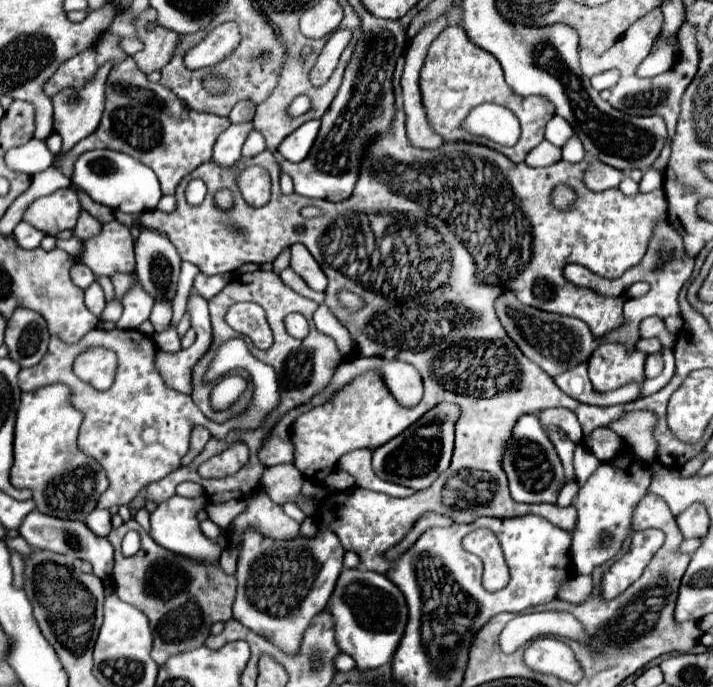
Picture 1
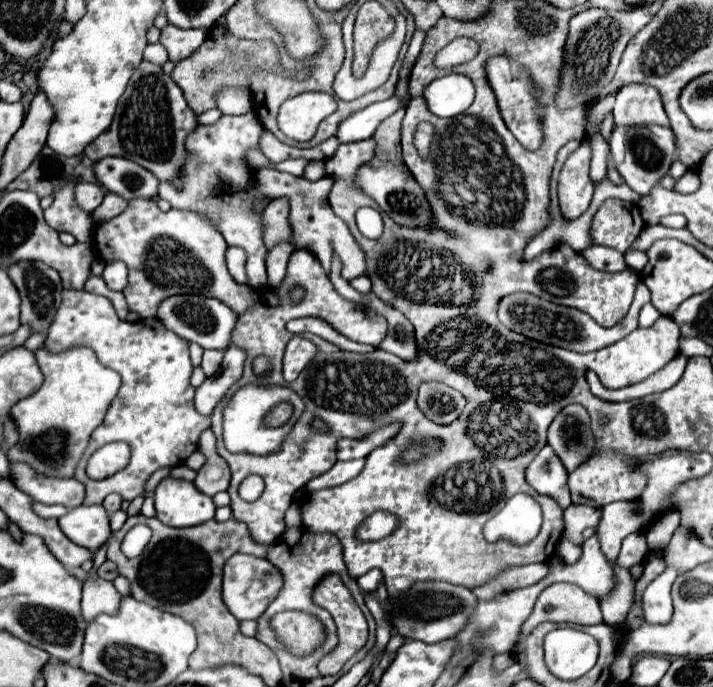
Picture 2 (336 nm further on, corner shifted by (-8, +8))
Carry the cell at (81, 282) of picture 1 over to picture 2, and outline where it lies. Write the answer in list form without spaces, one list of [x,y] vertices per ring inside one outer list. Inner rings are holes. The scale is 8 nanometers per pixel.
[[[110,261],[106,263],[104,267],[104,273],[102,273],[102,279],[106,281],[106,285],[114,291],[122,291],[126,287],[126,277],[128,277],[128,271],[126,271],[126,265],[120,263],[120,261]]]

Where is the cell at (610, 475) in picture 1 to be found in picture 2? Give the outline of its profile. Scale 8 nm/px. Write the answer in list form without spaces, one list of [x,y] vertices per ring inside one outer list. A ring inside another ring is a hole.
[[[634,533],[634,537],[626,537],[622,541],[622,549],[618,555],[618,563],[626,569],[630,569],[636,563],[642,563],[648,555],[648,545],[646,545],[646,537],[644,533]]]

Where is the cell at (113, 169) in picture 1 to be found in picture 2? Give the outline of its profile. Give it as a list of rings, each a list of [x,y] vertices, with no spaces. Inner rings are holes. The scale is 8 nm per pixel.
[[[104,157],[94,163],[96,181],[110,193],[130,201],[136,197],[152,199],[158,195],[160,181],[154,173],[124,157]]]

